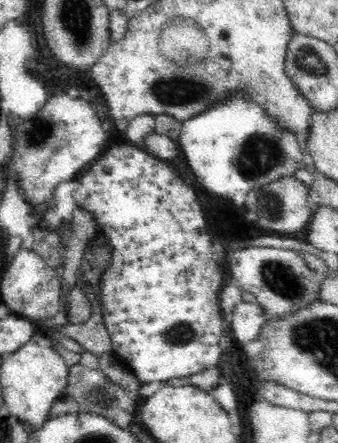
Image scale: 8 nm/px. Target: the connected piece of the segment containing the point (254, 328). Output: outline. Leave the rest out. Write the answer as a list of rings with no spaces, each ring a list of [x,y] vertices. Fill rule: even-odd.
[[[240,302],[234,308],[232,318],[230,318],[234,338],[242,346],[256,340],[266,322],[268,322],[268,318],[266,318],[266,312],[262,310],[262,306],[260,304],[248,304],[248,302]]]

